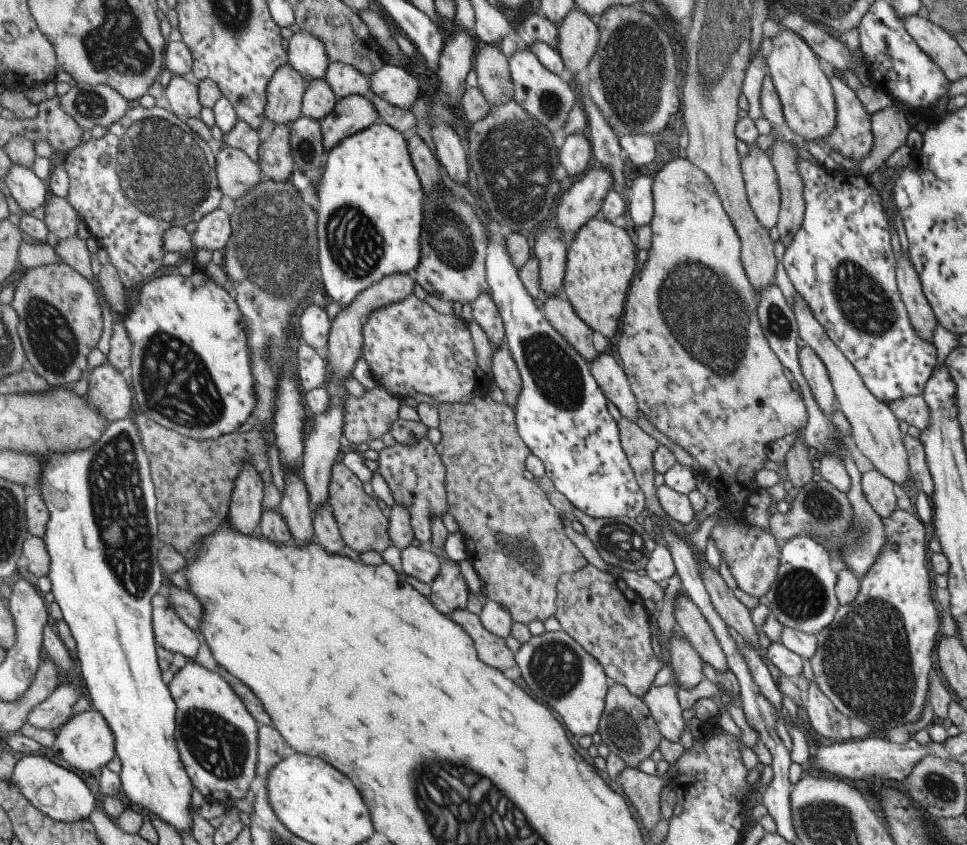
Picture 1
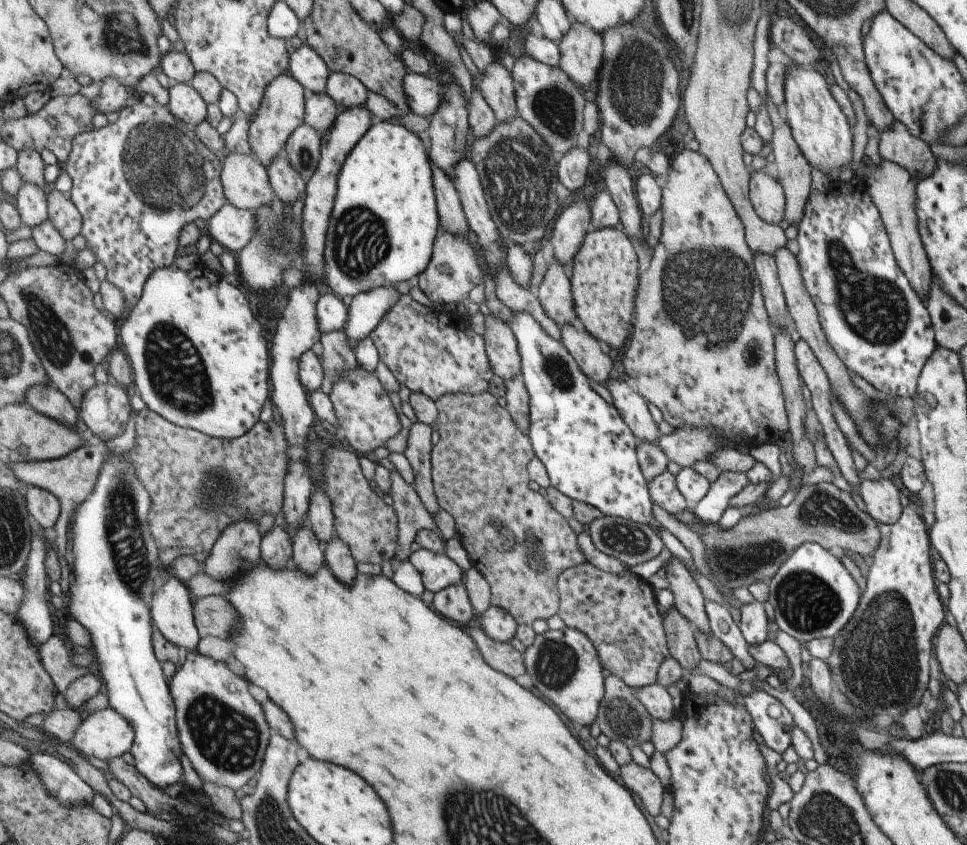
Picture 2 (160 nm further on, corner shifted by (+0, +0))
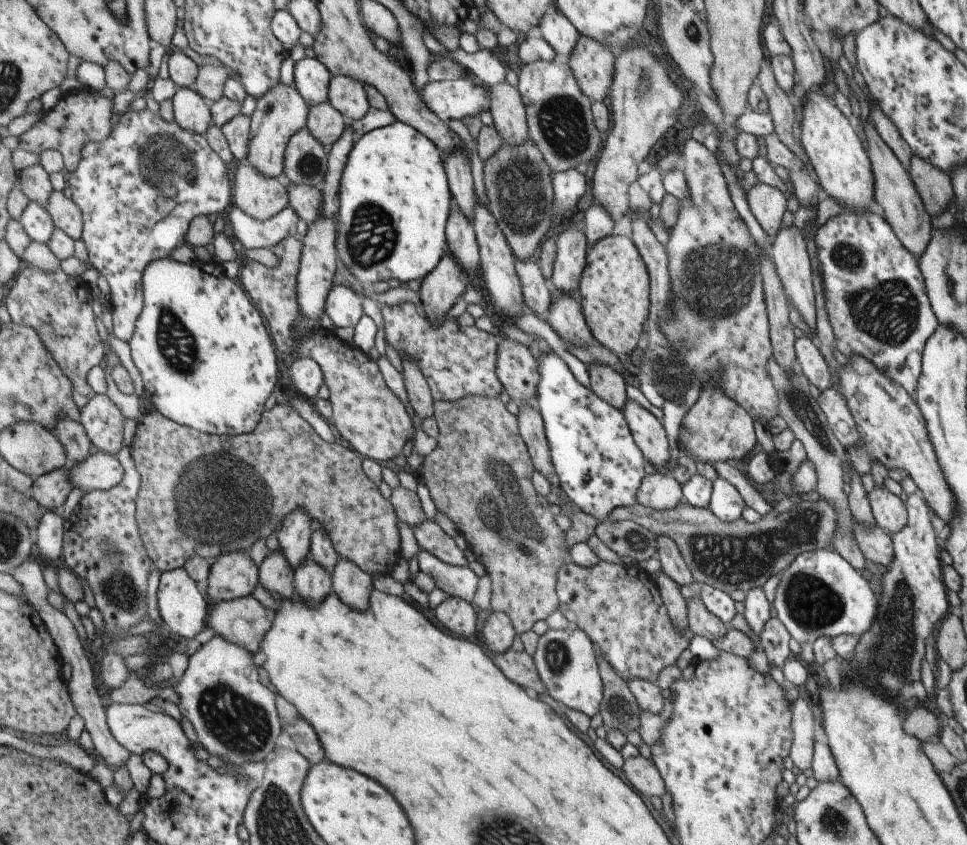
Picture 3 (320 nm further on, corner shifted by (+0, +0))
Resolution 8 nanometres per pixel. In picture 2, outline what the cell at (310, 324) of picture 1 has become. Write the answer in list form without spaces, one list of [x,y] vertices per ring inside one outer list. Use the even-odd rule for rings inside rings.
[[[323,293],[318,296],[316,304],[316,319],[320,334],[343,328],[348,318],[348,306],[333,293]]]

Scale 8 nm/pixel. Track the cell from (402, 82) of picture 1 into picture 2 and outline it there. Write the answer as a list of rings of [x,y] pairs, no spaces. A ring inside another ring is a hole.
[[[408,71],[403,77],[404,95],[413,114],[431,117],[438,109],[444,97],[443,83],[437,79]]]

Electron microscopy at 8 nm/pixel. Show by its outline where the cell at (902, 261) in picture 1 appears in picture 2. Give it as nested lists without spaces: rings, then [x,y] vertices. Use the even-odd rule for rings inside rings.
[[[881,159],[878,166],[870,166],[864,184],[867,194],[880,214],[897,266],[924,304],[932,272],[918,233],[914,214],[914,185],[916,182],[908,170],[901,165]]]

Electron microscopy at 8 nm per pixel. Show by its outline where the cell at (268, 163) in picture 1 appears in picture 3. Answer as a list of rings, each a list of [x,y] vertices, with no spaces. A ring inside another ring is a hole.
[[[292,183],[285,190],[288,206],[298,219],[305,225],[313,224],[317,220],[317,214],[321,214],[321,191],[316,191],[313,186]]]

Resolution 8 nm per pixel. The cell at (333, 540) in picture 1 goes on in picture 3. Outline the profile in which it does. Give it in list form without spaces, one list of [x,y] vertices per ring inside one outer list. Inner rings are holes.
[[[338,558],[330,573],[331,591],[353,610],[367,610],[367,600],[374,590],[371,576],[349,560]]]

